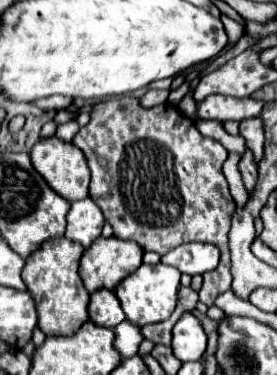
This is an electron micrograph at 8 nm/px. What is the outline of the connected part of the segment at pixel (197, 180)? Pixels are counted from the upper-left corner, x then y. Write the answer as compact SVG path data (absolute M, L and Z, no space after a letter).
M120 96L114 100L96 102L90 112L90 122L80 128L74 136L72 144L78 146L90 166L90 198L102 210L106 222L114 228L114 236L120 240L132 240L140 244L146 252L158 252L160 256L170 252L172 248L186 242L208 242L218 246L220 264L214 270L203 274L200 300L206 306L212 306L216 296L230 290L232 274L230 274L230 248L228 248L228 232L230 220L236 212L236 204L228 192L226 178L222 174L222 164L228 158L228 152L216 140L202 136L194 120L186 118L174 104L158 104L154 108L144 108L140 98Z

